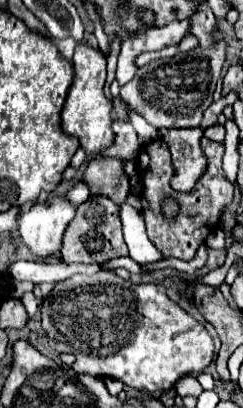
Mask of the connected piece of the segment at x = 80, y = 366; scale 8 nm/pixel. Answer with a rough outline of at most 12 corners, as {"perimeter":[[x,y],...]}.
{"perimeter":[[74,274],[42,328],[76,374],[170,390],[212,362],[156,284]]}

